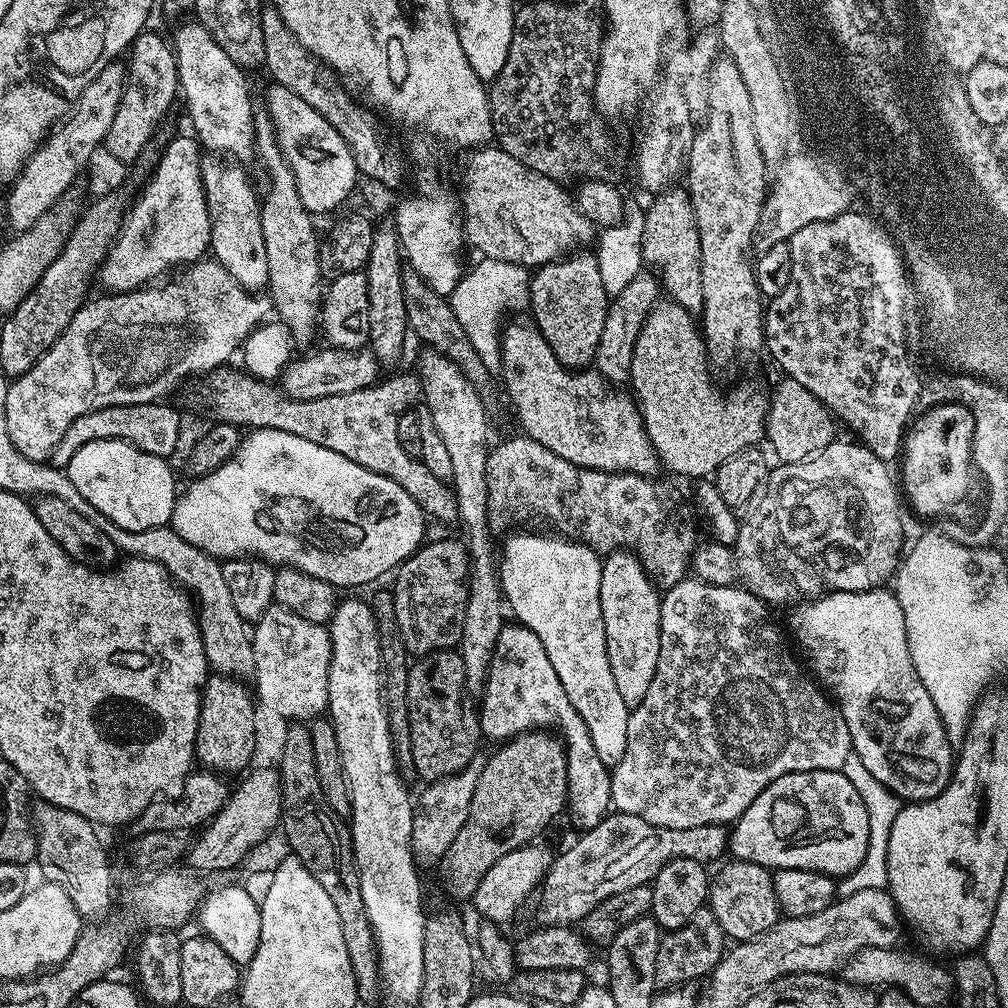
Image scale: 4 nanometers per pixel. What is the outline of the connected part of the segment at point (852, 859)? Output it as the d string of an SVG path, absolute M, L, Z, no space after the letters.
M787 772L782 778L770 782L739 820L730 836L730 852L737 860L748 860L764 868L805 868L824 876L845 878L860 867L866 858L870 842L870 818L854 782L839 772Z

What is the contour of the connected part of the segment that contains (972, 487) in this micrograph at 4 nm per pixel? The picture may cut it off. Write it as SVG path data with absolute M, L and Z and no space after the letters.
M944 402L925 411L912 426L912 437L902 450L902 486L915 510L924 518L947 518L952 514L970 520L978 512L983 479L975 474L972 440L975 418L967 405Z

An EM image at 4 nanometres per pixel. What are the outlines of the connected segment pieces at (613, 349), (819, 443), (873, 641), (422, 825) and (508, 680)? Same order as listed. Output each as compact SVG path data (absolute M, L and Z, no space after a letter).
M642 270L624 290L609 303L606 326L598 344L593 365L601 377L609 383L622 386L630 380L631 361L638 334L649 313L656 306L662 294L659 279Z
M787 378L781 381L776 388L776 397L771 397L770 400L766 440L767 443L772 443L780 464L796 464L833 444L837 439L838 424L826 405L814 398L810 390Z
M873 590L870 592L831 591L813 599L809 603L812 605L805 612L800 612L796 616L796 640L805 648L812 664L813 669L811 668L811 671L815 674L815 677L837 700L840 713L850 730L852 751L858 754L858 758L862 758L862 764L866 766L866 770L870 770L870 774L874 774L874 778L878 778L878 782L882 782L882 786L890 789L894 795L900 797L901 801L919 802L934 798L943 788L948 787L954 771L954 744L953 741L948 739L948 731L944 728L942 718L934 706L934 698L930 698L930 694L926 694L926 686L922 686L922 678L918 678L918 670L914 670L914 662L910 658L910 646L906 638L906 618L902 614L902 606L896 601L896 597L891 591L884 591L888 590Z
M479 759L471 760L463 770L455 772L445 780L435 781L424 792L424 805L417 807L412 813L412 859L417 865L432 864L439 865L444 859L444 851L458 838L458 830L466 822L467 810L470 806L471 795L474 794L478 784L480 769L482 767Z
M512 622L501 630L496 646L496 657L492 660L492 669L488 672L488 682L482 693L484 699L483 708L479 711L478 719L480 731L485 737L496 742L515 740L517 736L523 736L527 732L537 730L554 730L561 732L564 757L568 760L568 793L566 799L566 816L572 819L576 830L587 830L598 826L605 816L609 815L612 808L612 777L610 770L598 758L594 750L594 742L590 742L590 730L586 730L586 722L574 710L570 698L566 698L566 690L562 690L562 682L558 682L558 674L554 674L554 666L550 666L550 658L546 658L546 646L530 629Z

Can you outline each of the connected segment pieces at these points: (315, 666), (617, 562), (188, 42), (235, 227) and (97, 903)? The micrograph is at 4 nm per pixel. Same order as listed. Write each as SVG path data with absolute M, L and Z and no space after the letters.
M273 606L261 620L255 621L256 633L251 633L250 643L254 650L256 692L260 700L276 716L288 718L316 718L328 707L328 675L332 662L332 637L322 624L311 624L306 618L288 612L285 608Z
M626 552L613 553L603 565L600 601L606 626L606 650L622 702L631 710L646 698L650 682L654 682L654 670L658 670L662 596L635 556Z
M191 23L177 32L174 51L178 88L186 96L196 127L195 139L205 149L221 148L236 156L248 156L256 144L256 124L252 121L252 96L248 93L245 69L232 61L200 23Z
M205 163L202 168L204 192L208 195L208 212L212 215L211 255L249 292L267 289L270 258L266 256L266 238L262 238L261 201L244 181L240 168Z
M43 802L34 804L30 808L30 816L34 821L34 835L36 838L35 859L38 864L40 860L40 868L44 871L43 879L62 886L70 894L77 910L80 911L81 917L92 918L97 914L103 913L113 903L112 868L108 865L108 852L104 849L104 844L100 841L99 834L96 833L99 832L97 825L65 808L59 808L53 804Z

